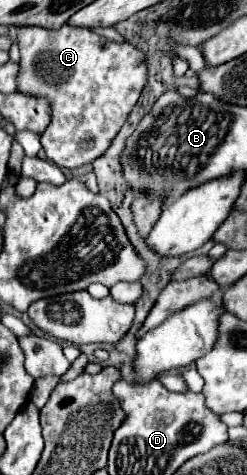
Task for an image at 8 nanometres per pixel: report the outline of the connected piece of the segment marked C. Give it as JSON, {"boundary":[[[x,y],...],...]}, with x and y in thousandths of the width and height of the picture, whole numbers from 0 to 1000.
{"boundary":[[[259,51],[235,63],[186,63],[170,55],[65,55],[65,67],[89,114],[73,189],[178,202],[211,219],[211,253],[170,282],[186,328],[243,354],[316,354],[381,341],[437,316],[591,181],[591,131],[575,131],[575,109],[518,88],[453,88],[397,76],[364,59],[300,59],[283,51]]]}

